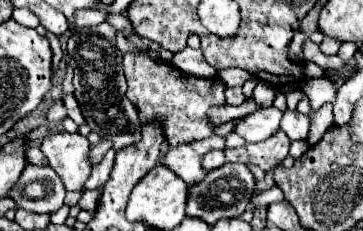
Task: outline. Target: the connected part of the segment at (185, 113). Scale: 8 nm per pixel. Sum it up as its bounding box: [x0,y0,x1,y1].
[122,52,224,146]

